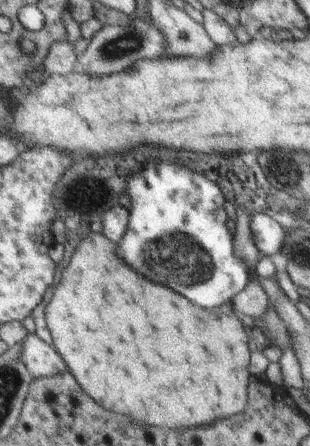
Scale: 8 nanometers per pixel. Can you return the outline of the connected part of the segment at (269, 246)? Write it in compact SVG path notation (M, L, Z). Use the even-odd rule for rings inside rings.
M252 212L250 232L258 253L262 256L272 257L281 253L285 231L270 215Z

